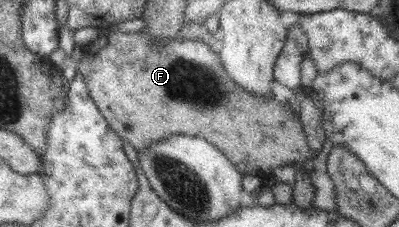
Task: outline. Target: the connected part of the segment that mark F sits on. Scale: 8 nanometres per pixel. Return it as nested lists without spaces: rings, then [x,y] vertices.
[[[109,31],[99,34],[83,48],[77,72],[82,75],[89,97],[107,125],[121,141],[128,141],[136,151],[174,136],[174,133],[200,137],[215,145],[242,176],[254,174],[262,179],[263,184],[272,176],[275,167],[294,166],[294,163],[304,163],[309,167],[310,161],[315,157],[306,143],[298,114],[286,102],[281,104],[273,97],[256,97],[240,89],[240,85],[236,85],[224,73],[218,54],[211,50],[208,41],[179,36],[155,41],[141,31]]]

